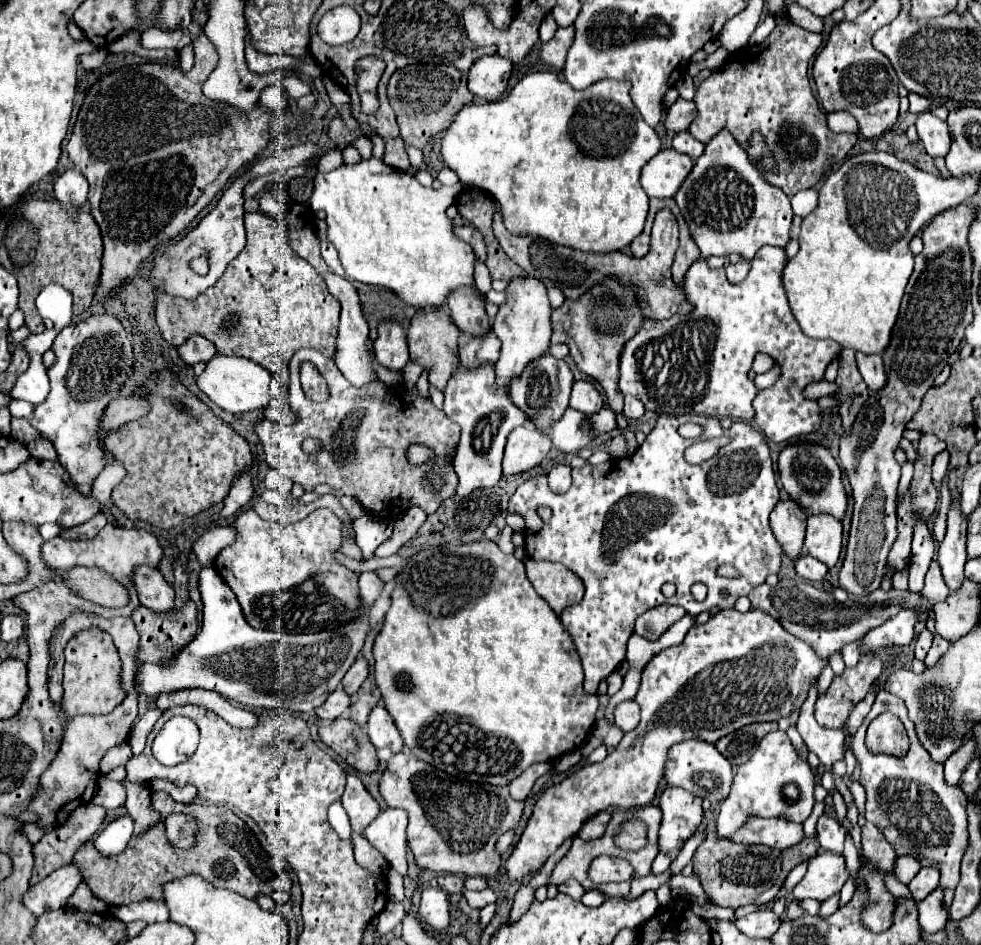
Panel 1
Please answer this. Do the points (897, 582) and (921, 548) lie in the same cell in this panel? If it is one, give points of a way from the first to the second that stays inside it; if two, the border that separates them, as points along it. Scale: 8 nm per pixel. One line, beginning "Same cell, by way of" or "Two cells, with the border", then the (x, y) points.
Two cells, with the border (909, 589), (910, 564), (912, 562), (911, 558)

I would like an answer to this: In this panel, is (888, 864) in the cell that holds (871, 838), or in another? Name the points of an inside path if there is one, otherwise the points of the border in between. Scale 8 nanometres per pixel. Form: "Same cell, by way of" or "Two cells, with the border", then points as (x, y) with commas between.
Same cell, by way of (879, 852)

